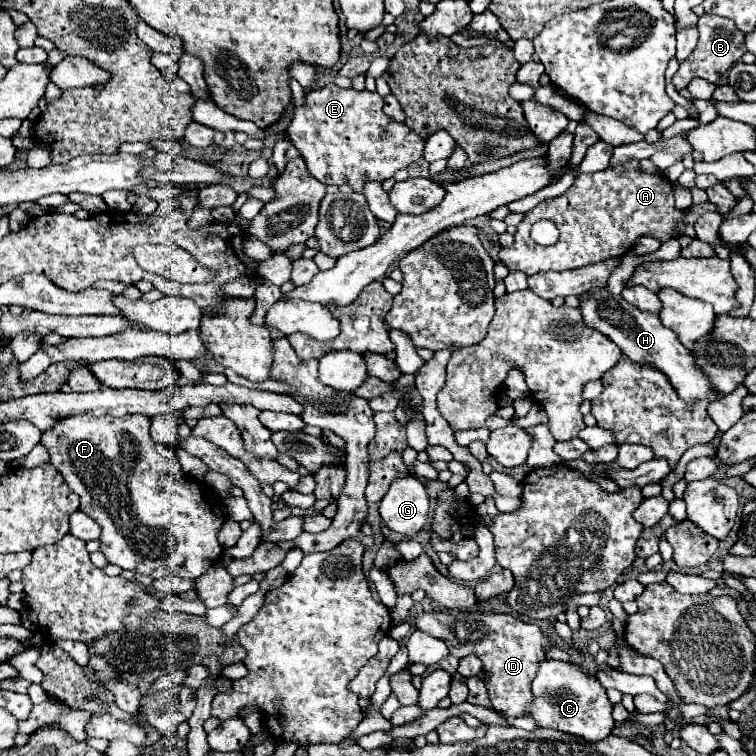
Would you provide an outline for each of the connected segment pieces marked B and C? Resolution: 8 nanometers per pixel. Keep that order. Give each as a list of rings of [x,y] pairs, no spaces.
[[[705,13],[705,15],[699,17],[697,29],[699,29],[699,43],[697,43],[695,51],[689,55],[687,63],[679,65],[679,71],[673,75],[673,85],[675,85],[677,91],[687,87],[687,83],[693,77],[701,77],[701,79],[707,79],[711,83],[717,83],[741,59],[741,55],[747,51],[745,49],[745,33],[739,31],[735,27],[735,23],[731,23],[731,19]]]
[[[545,659],[539,665],[531,689],[535,691],[535,707],[531,709],[529,717],[533,717],[541,727],[559,729],[563,733],[577,735],[587,741],[601,741],[611,735],[611,729],[615,725],[611,717],[613,705],[607,699],[605,689],[597,679],[587,677],[575,663]]]

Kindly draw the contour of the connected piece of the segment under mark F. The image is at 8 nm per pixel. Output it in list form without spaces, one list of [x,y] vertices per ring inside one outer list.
[[[145,415],[65,417],[41,433],[41,445],[47,447],[53,467],[61,471],[73,493],[81,497],[79,509],[101,525],[101,553],[109,563],[151,575],[153,579],[169,575],[199,579],[223,555],[223,549],[217,543],[217,531],[225,523],[223,501],[217,499],[217,493],[209,485],[183,473],[171,447],[151,443],[149,419]]]

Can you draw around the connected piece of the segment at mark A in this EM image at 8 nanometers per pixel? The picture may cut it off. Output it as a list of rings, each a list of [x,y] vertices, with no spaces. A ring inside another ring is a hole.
[[[629,161],[629,163],[617,165],[617,167],[607,167],[599,173],[577,175],[575,183],[563,195],[541,201],[533,211],[525,213],[525,219],[521,221],[521,225],[517,227],[517,233],[513,235],[515,243],[507,249],[501,249],[499,259],[501,259],[501,263],[505,263],[509,267],[509,271],[523,271],[525,275],[535,275],[541,271],[571,271],[571,269],[579,269],[579,267],[585,267],[585,265],[591,265],[591,263],[597,263],[597,261],[603,261],[609,257],[625,255],[627,251],[631,251],[633,243],[643,235],[649,235],[661,243],[675,239],[675,237],[679,237],[681,223],[693,227],[697,223],[697,219],[705,213],[717,213],[717,207],[707,201],[707,203],[701,203],[701,209],[687,209],[687,211],[677,209],[673,203],[673,187],[671,187],[669,179],[665,175],[641,173],[639,161]],[[539,219],[551,219],[557,225],[561,237],[555,245],[543,247],[543,245],[537,245],[529,237],[533,223],[537,223]]]

